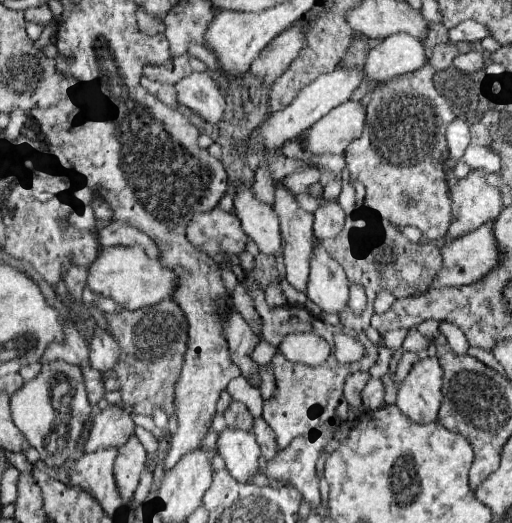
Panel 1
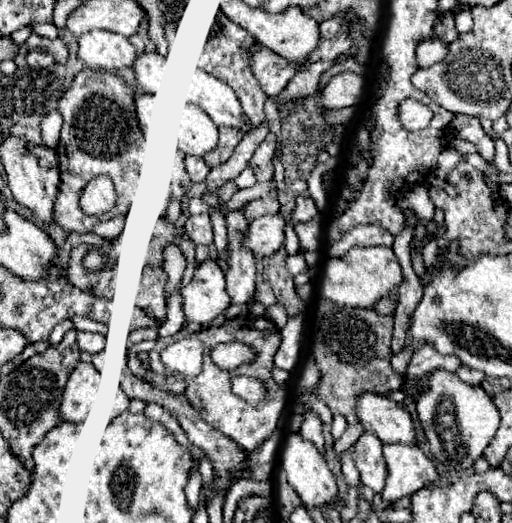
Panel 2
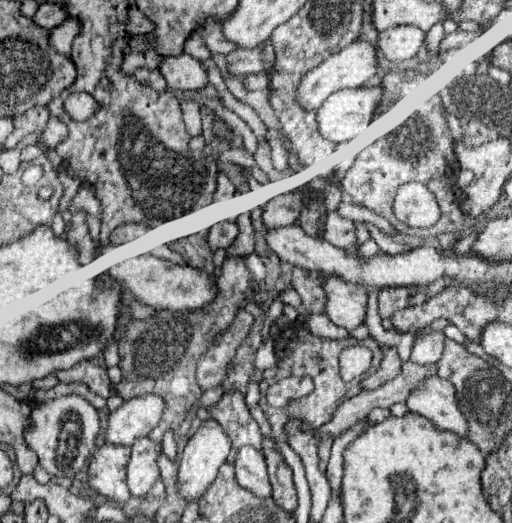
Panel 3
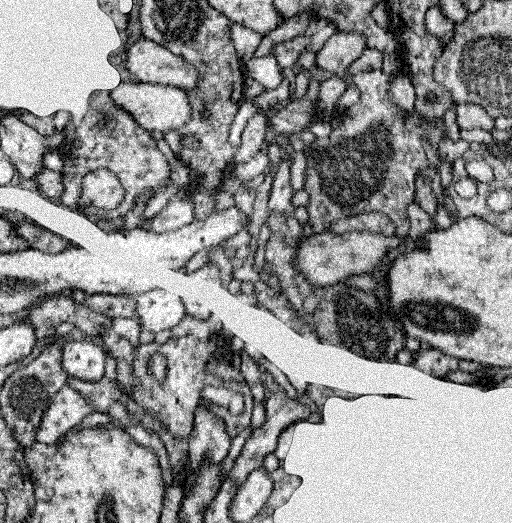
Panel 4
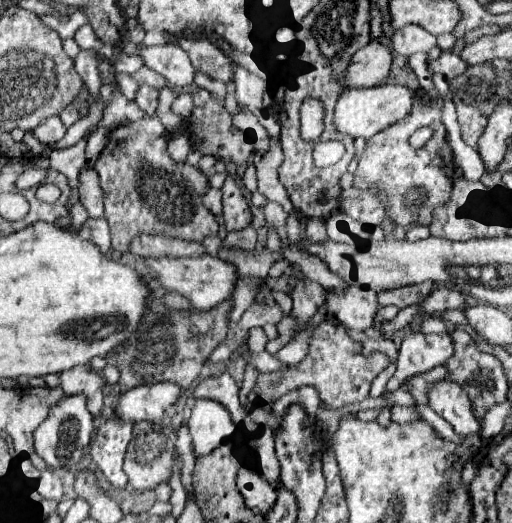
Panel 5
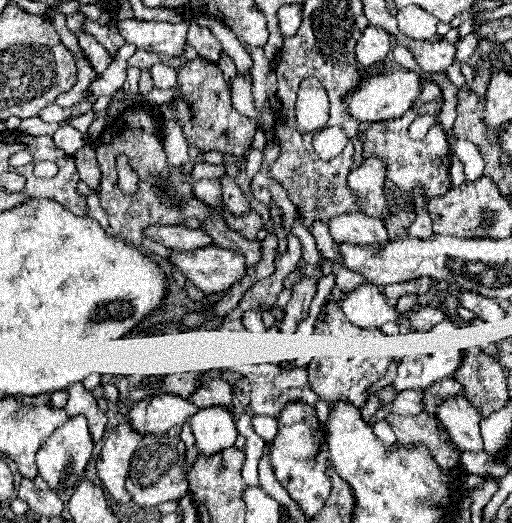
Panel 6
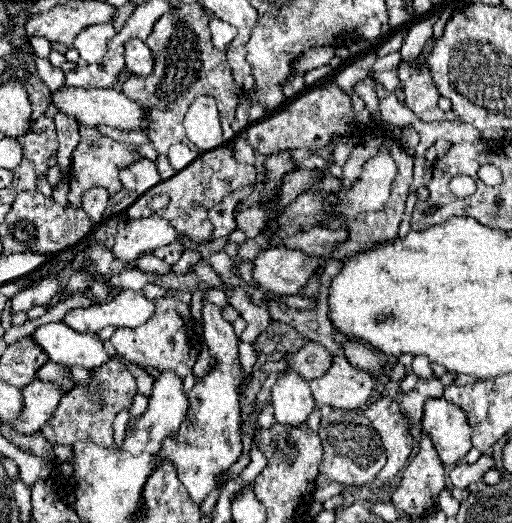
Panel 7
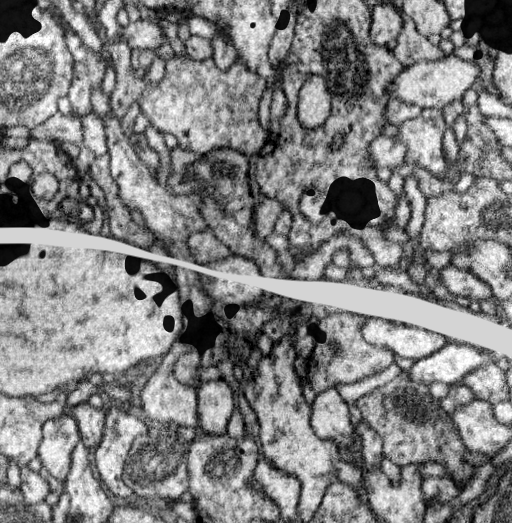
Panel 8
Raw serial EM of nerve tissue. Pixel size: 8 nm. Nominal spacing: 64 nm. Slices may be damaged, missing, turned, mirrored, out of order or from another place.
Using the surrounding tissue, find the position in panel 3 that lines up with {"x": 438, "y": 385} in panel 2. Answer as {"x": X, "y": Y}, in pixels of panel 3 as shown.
{"x": 74, "y": 391}

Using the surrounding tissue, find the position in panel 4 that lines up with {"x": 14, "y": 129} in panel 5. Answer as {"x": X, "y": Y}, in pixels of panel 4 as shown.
{"x": 501, "y": 119}

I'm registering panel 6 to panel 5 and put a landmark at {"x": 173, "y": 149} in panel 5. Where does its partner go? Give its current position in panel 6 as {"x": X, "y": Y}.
{"x": 172, "y": 136}

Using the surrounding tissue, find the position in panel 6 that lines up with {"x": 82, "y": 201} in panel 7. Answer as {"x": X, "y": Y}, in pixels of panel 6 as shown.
{"x": 433, "y": 187}

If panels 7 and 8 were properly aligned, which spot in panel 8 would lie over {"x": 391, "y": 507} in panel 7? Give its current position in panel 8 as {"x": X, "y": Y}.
{"x": 116, "y": 522}

